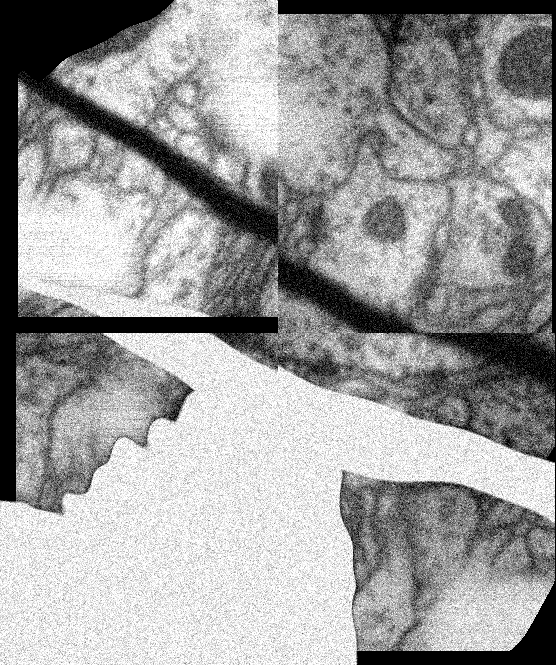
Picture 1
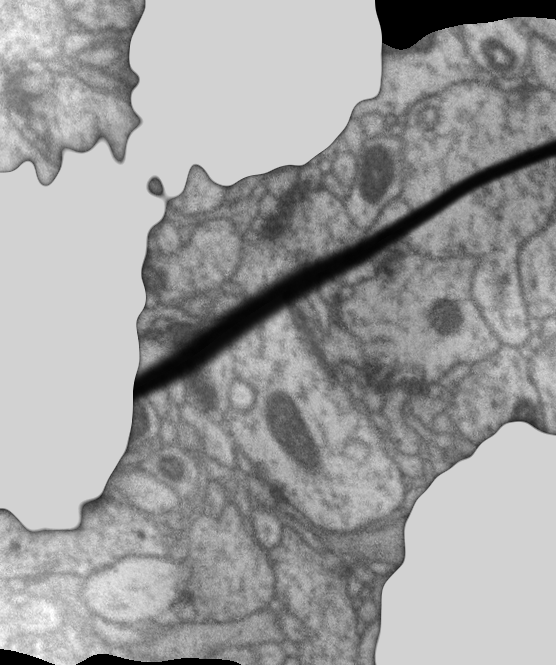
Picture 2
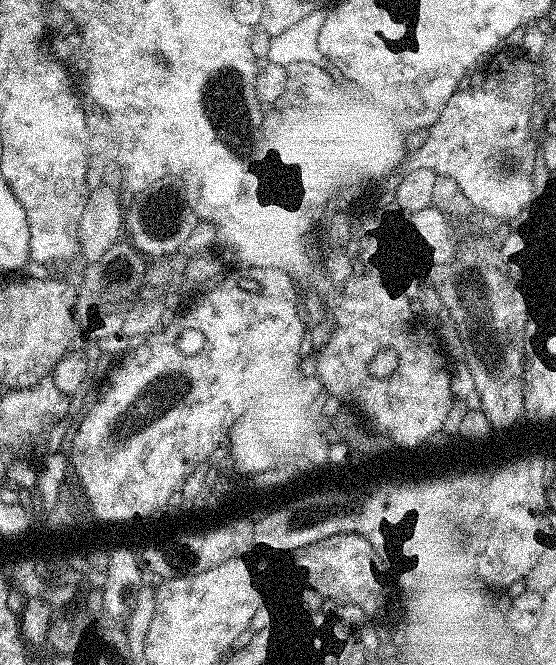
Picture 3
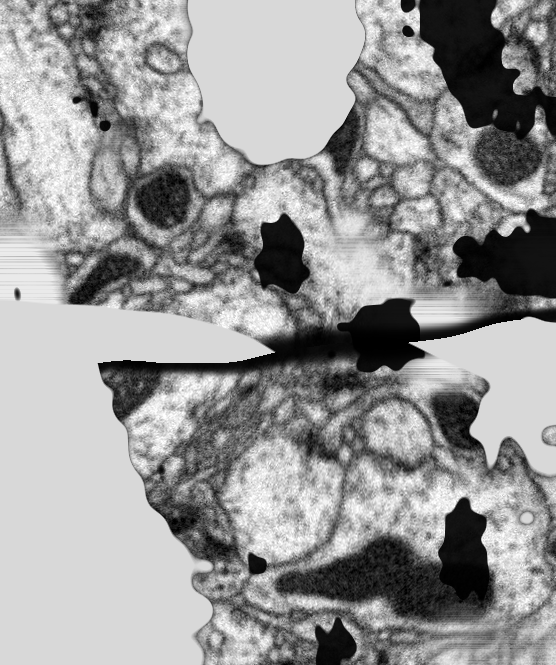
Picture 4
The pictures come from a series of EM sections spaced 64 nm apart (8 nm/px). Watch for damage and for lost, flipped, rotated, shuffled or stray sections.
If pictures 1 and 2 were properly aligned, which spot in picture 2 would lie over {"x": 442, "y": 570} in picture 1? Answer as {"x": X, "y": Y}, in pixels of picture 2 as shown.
{"x": 214, "y": 609}

